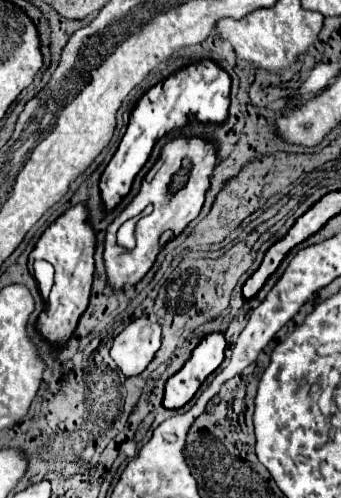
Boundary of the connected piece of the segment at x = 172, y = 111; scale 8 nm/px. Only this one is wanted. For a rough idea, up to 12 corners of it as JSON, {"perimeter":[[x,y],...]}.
{"perimeter":[[214,61],[186,65],[150,87],[100,193],[112,211],[154,143],[186,125],[222,123],[230,75]]}

